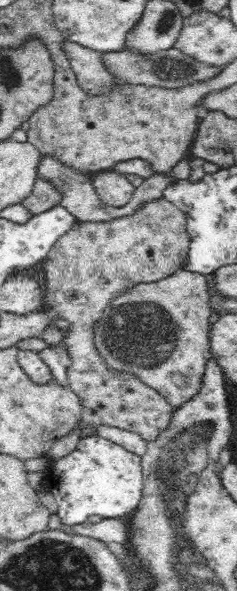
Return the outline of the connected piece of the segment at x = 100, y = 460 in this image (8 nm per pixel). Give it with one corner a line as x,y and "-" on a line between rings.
97,434
86,436
74,452
52,460
42,482
57,504
62,525
82,524
89,516
124,520
137,505
142,483
141,456

